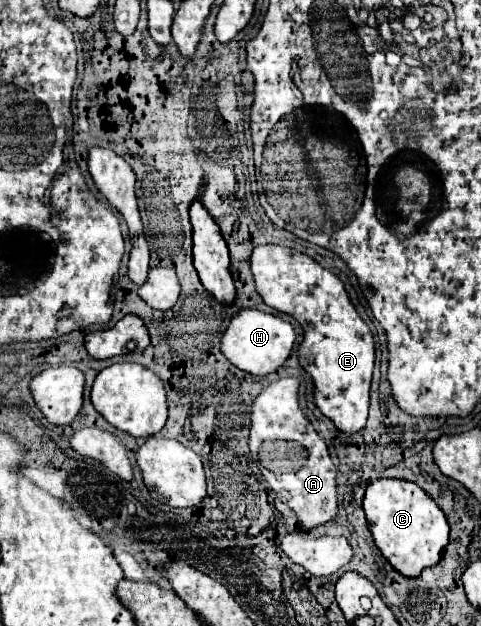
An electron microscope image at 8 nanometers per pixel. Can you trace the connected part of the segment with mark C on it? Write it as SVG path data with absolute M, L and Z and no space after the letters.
M383 478L367 486L363 510L369 530L381 554L403 576L415 578L423 568L435 566L449 540L449 526L443 510L413 482Z

